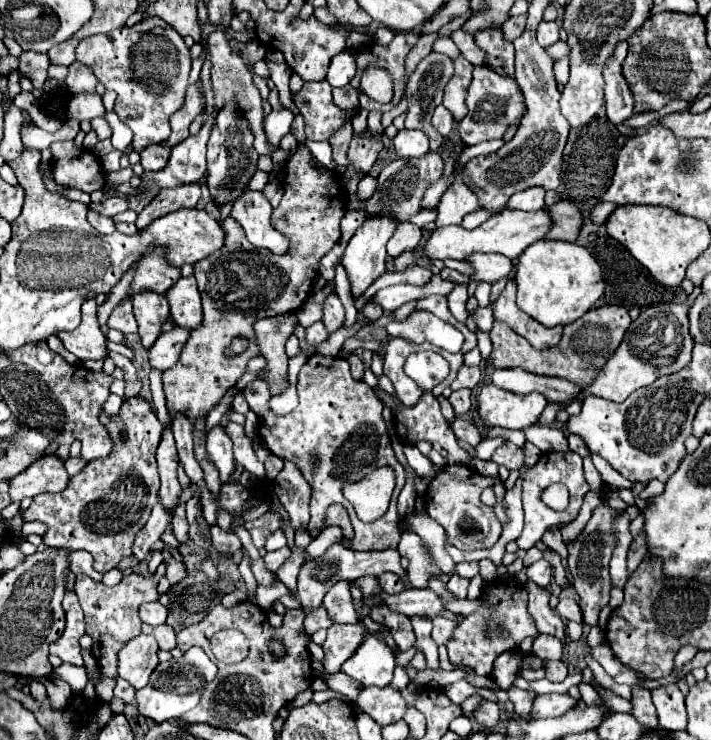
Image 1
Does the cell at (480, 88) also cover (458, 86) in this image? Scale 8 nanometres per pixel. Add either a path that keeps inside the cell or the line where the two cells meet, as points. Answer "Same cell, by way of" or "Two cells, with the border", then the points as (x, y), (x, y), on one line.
Two cells, with the border (456, 123), (460, 123), (467, 116), (468, 107), (466, 104), (466, 98), (470, 84), (473, 80), (473, 69), (475, 67)

